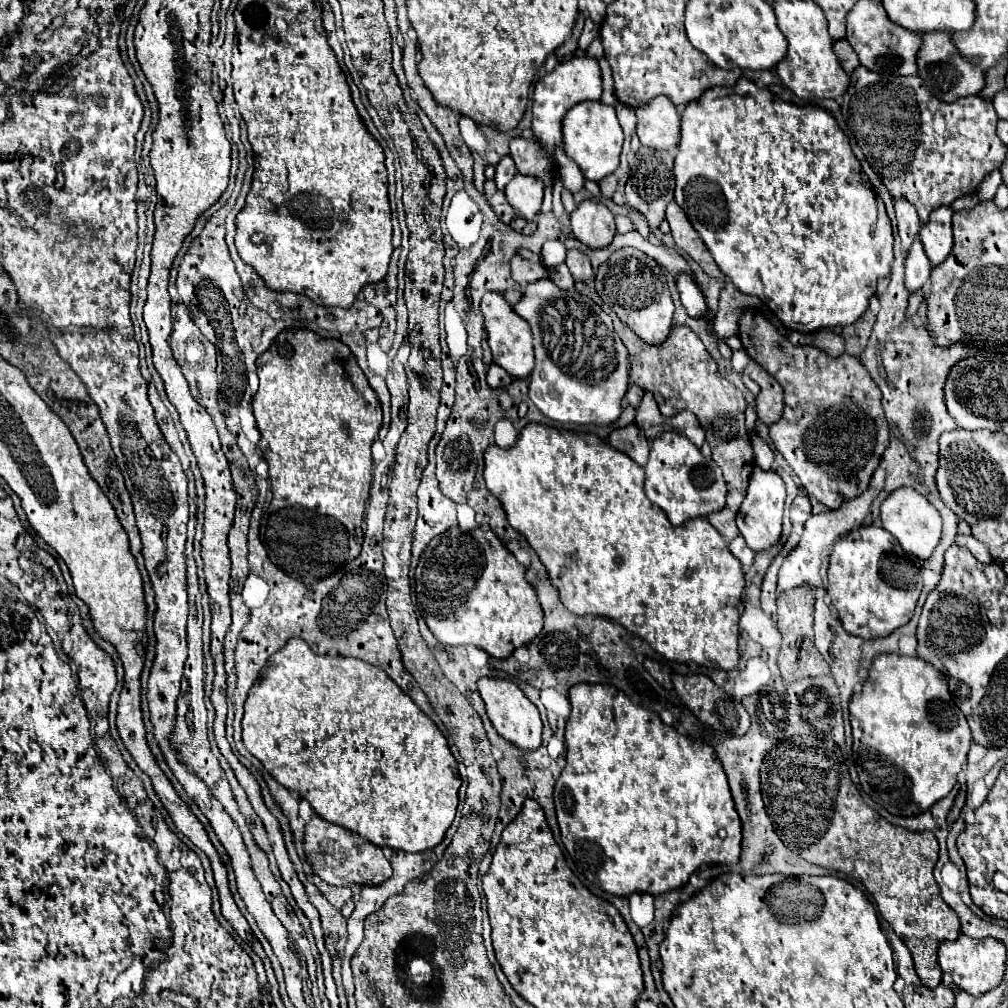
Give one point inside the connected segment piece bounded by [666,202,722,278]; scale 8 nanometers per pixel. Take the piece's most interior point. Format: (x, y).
(687, 238)

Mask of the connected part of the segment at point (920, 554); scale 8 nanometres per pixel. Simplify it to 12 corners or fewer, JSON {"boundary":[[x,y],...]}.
{"boundary":[[912,488],[880,506],[882,528],[904,552],[930,558],[940,512]]}

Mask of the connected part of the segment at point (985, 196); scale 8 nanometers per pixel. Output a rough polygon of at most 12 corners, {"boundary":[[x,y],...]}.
{"boundary":[[1000,170],[988,174],[978,186],[980,200],[992,200],[1002,184]]}

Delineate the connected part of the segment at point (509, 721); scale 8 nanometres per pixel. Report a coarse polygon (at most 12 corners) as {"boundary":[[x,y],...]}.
{"boundary":[[480,678],[492,726],[522,750],[540,746],[538,708],[516,684]]}

